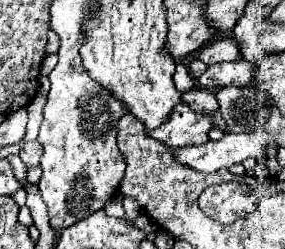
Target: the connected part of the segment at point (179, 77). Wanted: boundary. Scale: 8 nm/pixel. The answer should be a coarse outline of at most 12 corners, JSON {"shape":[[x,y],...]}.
{"shape":[[176,65],[173,80],[183,93],[194,88],[187,67]]}

